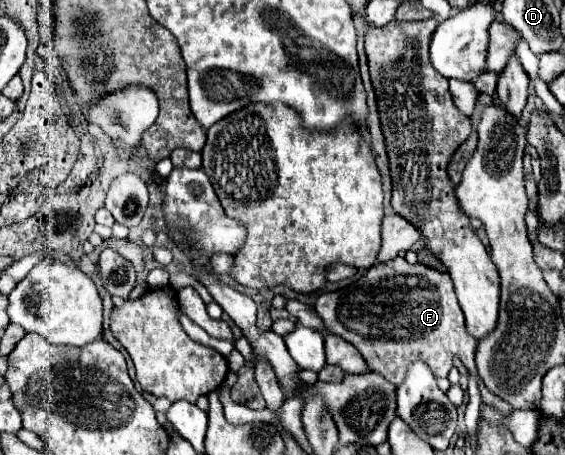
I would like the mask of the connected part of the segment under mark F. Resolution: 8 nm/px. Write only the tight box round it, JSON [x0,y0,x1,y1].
[315,258,510,414]

